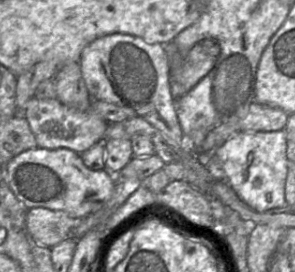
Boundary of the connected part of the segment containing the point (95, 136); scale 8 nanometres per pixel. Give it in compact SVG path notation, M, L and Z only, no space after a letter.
M34 96L24 105L22 115L28 121L38 148L48 150L65 148L82 154L93 145L105 141L108 123L92 108L79 111L64 105L57 98L39 99Z

